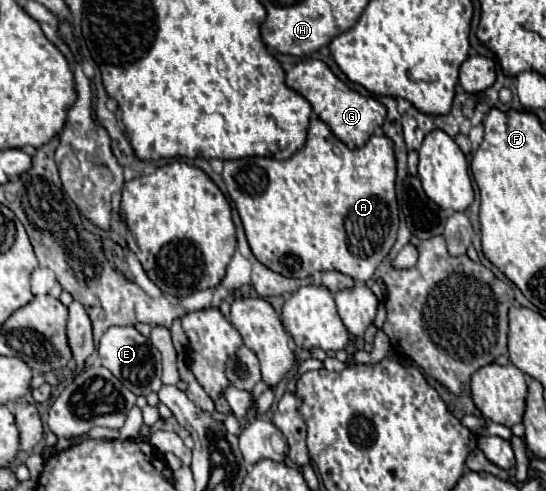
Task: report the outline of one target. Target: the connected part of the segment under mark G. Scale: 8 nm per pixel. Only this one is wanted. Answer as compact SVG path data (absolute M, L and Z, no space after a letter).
M309 58L309 60L301 60L297 62L289 72L287 72L287 78L285 78L287 86L293 88L295 92L299 92L303 98L309 100L309 104L313 106L315 114L327 122L333 130L333 134L343 140L349 148L361 148L369 138L371 134L375 132L375 128L379 128L387 116L387 108L371 98L371 96L363 96L355 90L351 90L345 82L341 82L333 72L331 68L321 62L321 60L315 60L315 58Z

